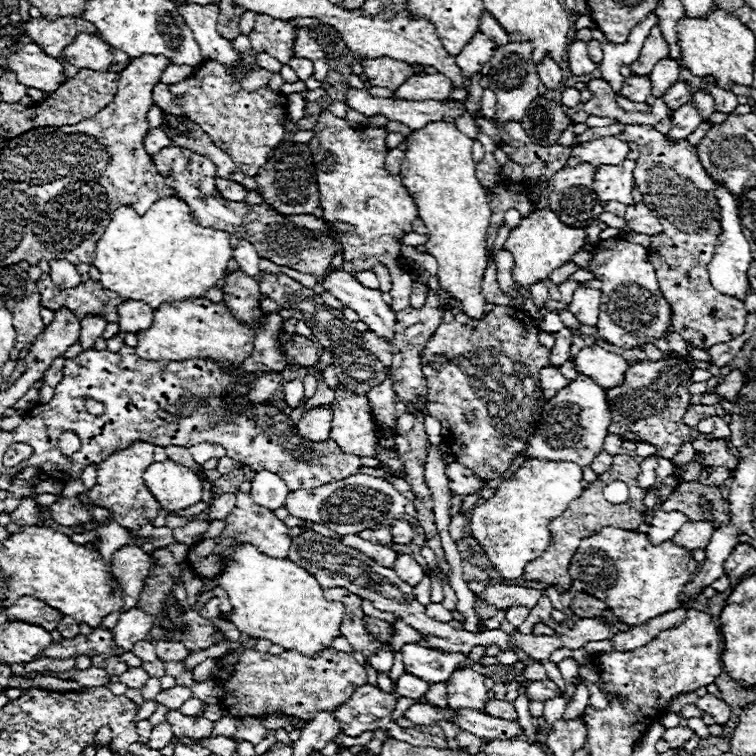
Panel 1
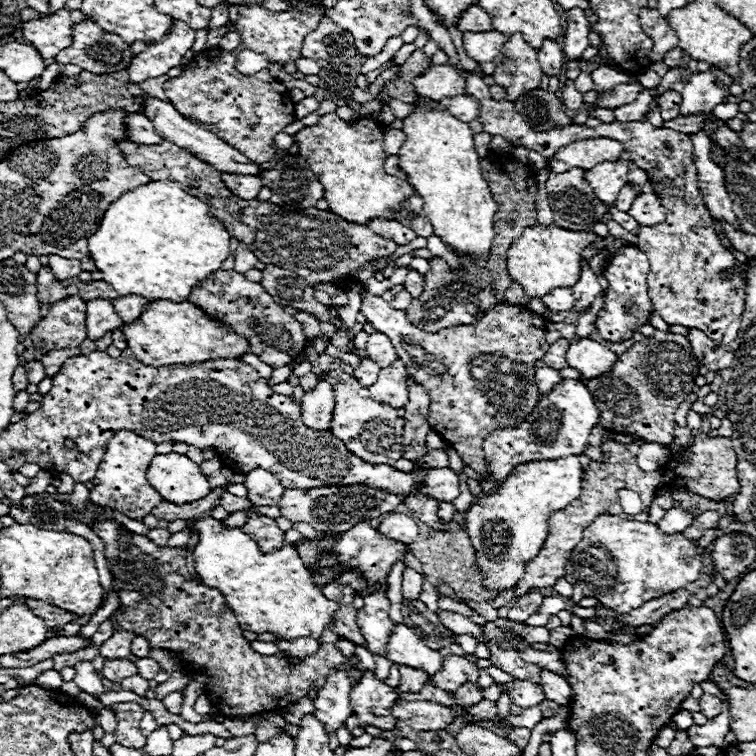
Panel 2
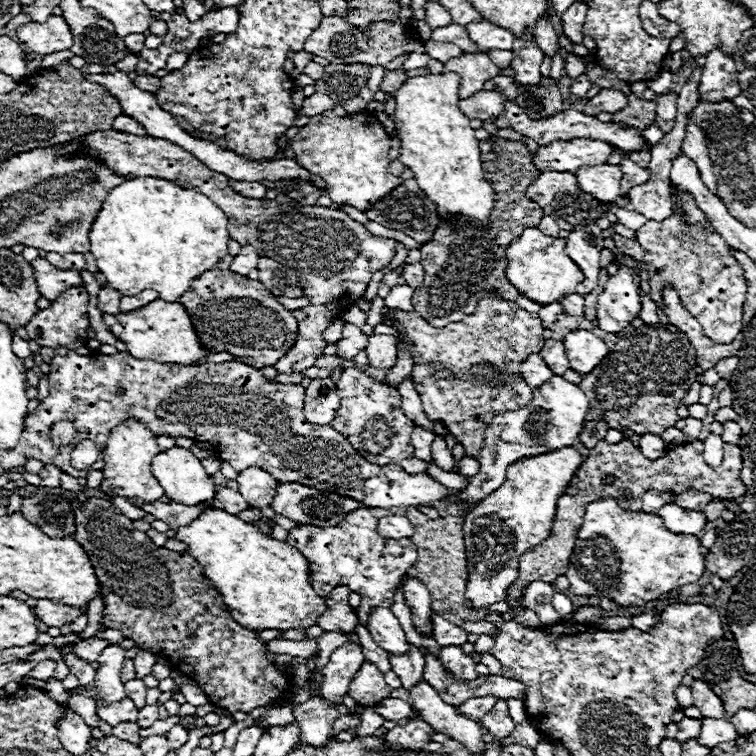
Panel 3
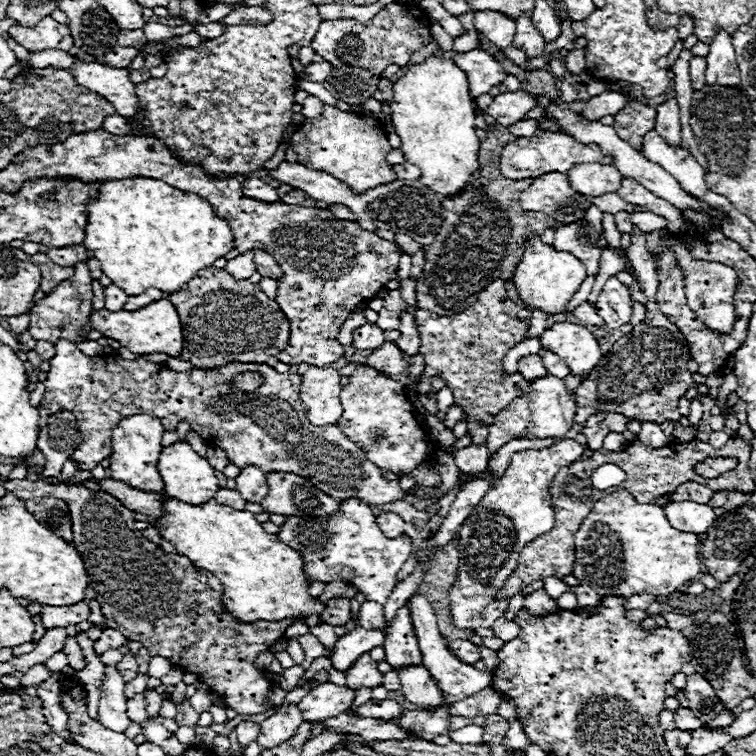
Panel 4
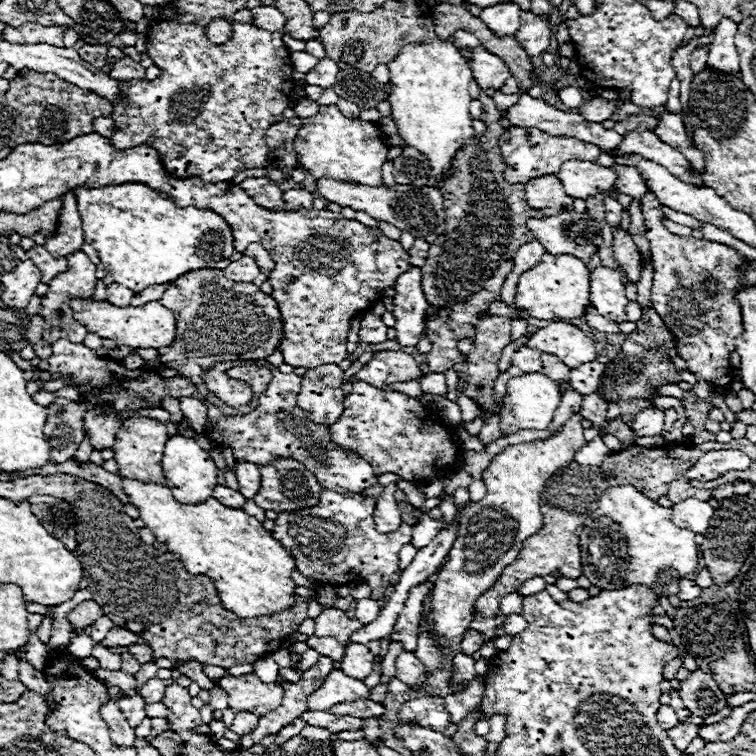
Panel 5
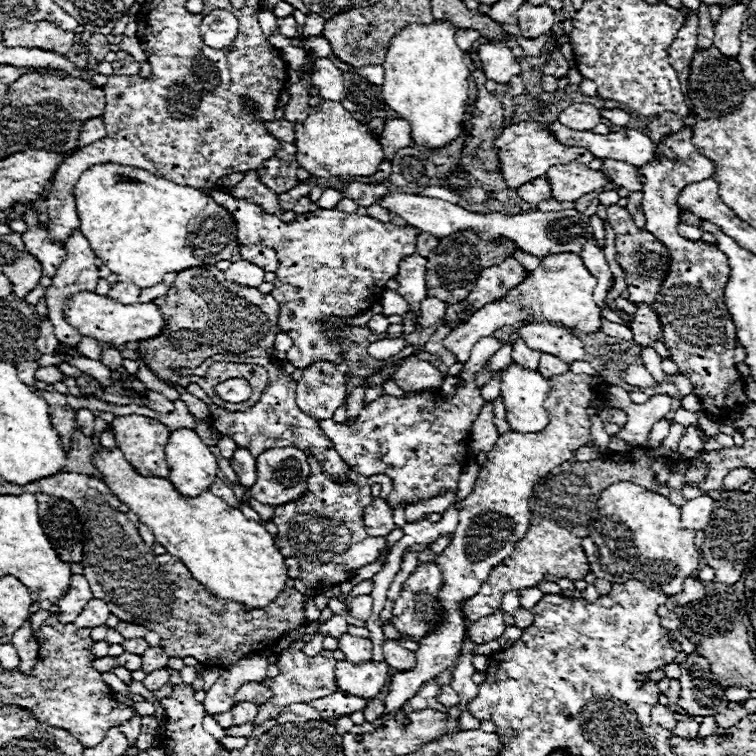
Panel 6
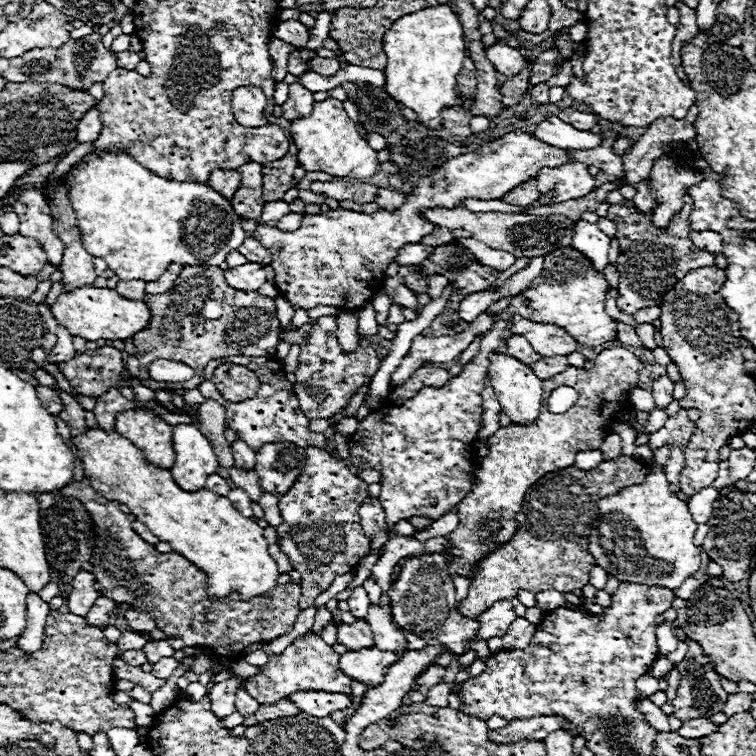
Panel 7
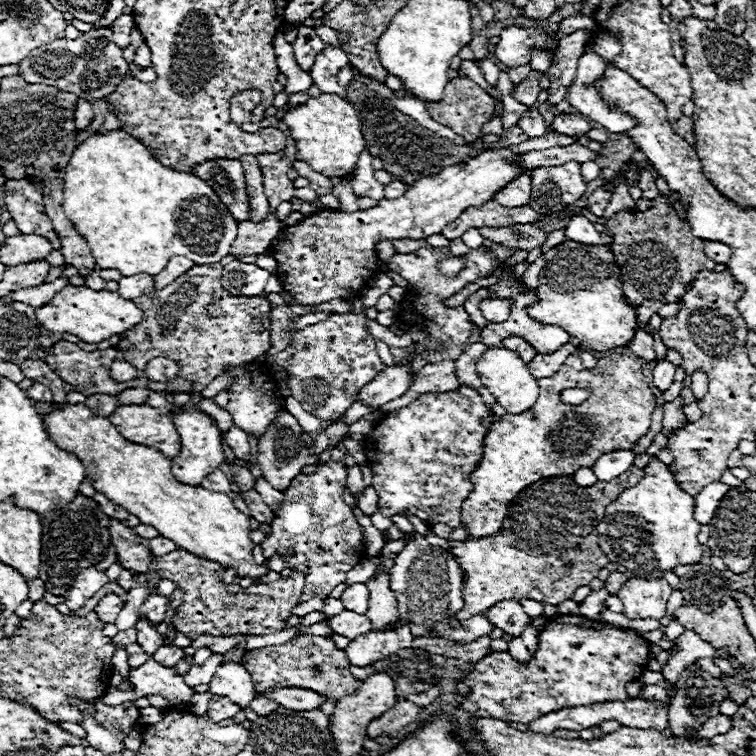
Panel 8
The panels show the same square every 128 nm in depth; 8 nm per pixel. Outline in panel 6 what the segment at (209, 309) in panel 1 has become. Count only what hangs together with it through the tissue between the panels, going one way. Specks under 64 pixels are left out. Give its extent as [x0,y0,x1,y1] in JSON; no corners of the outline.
[64,292,164,344]

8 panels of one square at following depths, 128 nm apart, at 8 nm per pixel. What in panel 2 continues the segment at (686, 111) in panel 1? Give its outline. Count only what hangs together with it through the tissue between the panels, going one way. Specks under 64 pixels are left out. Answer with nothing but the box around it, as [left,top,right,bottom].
[680,66,734,116]

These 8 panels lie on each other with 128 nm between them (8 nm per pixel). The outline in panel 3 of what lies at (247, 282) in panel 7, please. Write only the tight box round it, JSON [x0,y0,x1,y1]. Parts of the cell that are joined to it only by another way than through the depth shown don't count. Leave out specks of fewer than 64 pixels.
[230,246,260,276]

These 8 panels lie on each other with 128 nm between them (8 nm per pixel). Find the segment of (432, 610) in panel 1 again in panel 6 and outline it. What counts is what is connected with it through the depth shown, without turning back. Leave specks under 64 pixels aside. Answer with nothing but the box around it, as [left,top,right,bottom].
[512,608,534,628]

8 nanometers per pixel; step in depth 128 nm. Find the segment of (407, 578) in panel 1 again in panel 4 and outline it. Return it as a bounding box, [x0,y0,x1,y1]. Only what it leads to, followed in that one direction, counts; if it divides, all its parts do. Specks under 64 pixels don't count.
[408,594,492,704]

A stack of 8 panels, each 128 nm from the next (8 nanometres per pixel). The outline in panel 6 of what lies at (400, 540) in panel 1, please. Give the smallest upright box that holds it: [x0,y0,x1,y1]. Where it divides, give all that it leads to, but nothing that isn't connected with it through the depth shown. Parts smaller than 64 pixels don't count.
[364,498,396,536]

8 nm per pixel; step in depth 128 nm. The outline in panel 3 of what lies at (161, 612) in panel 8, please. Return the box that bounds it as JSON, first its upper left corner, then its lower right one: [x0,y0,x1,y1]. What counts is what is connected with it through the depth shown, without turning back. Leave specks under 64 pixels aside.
[70,638,108,662]

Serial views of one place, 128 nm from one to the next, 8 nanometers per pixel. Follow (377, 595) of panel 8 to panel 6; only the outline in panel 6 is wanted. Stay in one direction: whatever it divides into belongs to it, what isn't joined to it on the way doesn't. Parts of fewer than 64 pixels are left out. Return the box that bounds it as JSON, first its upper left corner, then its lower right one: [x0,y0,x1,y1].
[382,640,416,670]

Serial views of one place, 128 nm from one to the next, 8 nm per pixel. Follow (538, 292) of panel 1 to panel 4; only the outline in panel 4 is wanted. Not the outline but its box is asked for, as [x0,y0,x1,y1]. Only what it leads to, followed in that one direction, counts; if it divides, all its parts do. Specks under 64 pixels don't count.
[572,302,604,326]

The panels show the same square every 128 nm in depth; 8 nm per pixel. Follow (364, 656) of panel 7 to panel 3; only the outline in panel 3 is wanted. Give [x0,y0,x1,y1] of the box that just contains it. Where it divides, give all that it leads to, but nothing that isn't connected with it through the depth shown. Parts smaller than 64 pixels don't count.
[294,696,348,746]

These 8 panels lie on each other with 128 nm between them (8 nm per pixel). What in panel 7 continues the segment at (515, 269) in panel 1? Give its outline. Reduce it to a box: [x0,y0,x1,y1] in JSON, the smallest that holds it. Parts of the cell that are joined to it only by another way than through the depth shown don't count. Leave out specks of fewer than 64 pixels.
[390,248,616,386]

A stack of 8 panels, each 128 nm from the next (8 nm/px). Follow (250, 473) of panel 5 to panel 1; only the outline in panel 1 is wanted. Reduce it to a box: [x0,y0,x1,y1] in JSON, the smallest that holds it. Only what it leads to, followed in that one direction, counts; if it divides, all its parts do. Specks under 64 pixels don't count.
[250,470,290,510]

